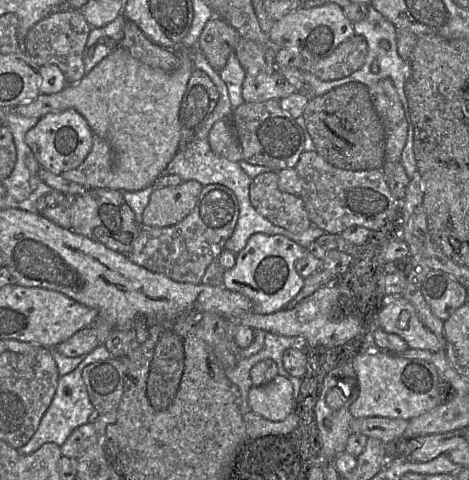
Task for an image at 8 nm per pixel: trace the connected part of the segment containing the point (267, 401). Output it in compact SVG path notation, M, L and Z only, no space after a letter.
M277 375L264 385L252 386L248 393L248 405L251 411L271 421L281 421L293 412L293 386L290 380Z

